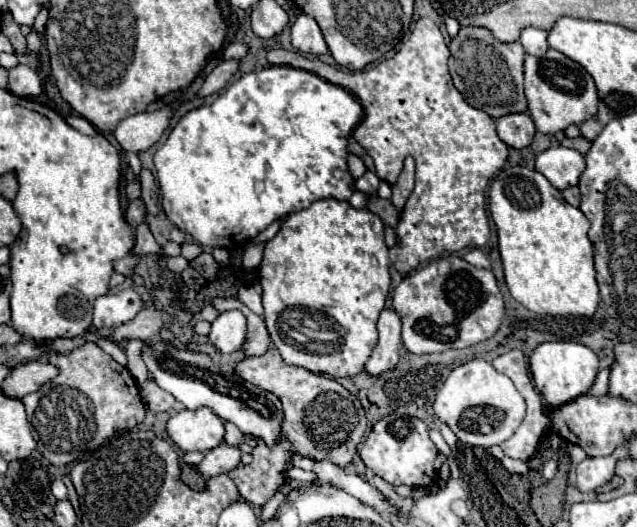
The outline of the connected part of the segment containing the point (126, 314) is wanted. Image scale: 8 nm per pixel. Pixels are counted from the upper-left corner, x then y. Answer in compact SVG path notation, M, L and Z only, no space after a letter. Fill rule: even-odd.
M121 290L119 294L107 294L97 298L93 312L93 326L111 326L127 322L143 308L143 302L135 290Z

